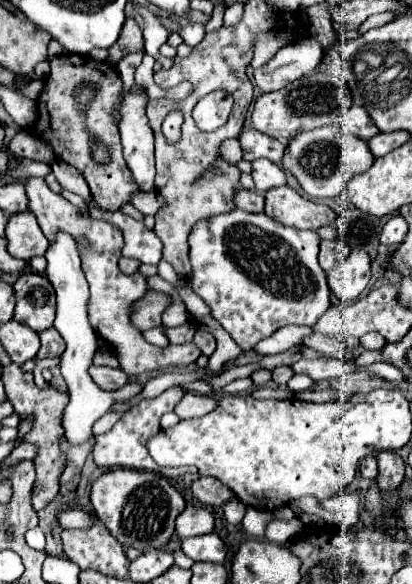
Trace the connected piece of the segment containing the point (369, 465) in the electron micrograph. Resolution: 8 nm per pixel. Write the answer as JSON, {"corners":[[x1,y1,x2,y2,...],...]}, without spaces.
{"corners":[[368,456,360,466,362,477,366,479,375,479,378,474,377,458]]}

